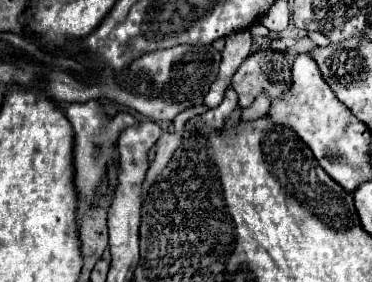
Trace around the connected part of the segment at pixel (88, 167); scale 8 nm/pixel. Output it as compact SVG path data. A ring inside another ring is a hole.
M88 101L88 103L70 103L70 105L62 105L64 113L68 115L70 123L74 125L76 137L74 137L74 167L76 167L76 189L80 197L86 197L88 201L94 195L94 185L98 189L108 165L116 159L116 149L114 143L118 139L118 135L122 133L122 129L136 125L136 119L128 113L118 113L112 121L106 121L104 113L102 113L102 105L98 101Z

